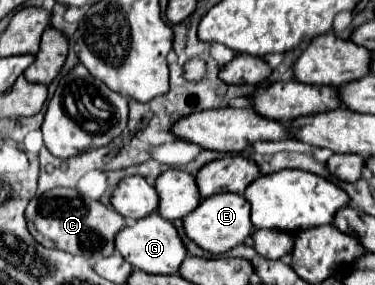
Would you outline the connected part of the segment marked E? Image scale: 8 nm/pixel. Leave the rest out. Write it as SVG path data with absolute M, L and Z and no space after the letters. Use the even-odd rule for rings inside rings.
M237 193L211 195L211 197L203 199L197 205L197 209L193 209L189 215L183 217L183 231L203 251L207 251L211 255L221 255L225 251L233 249L235 245L243 243L251 235L253 225L249 219L249 203Z

